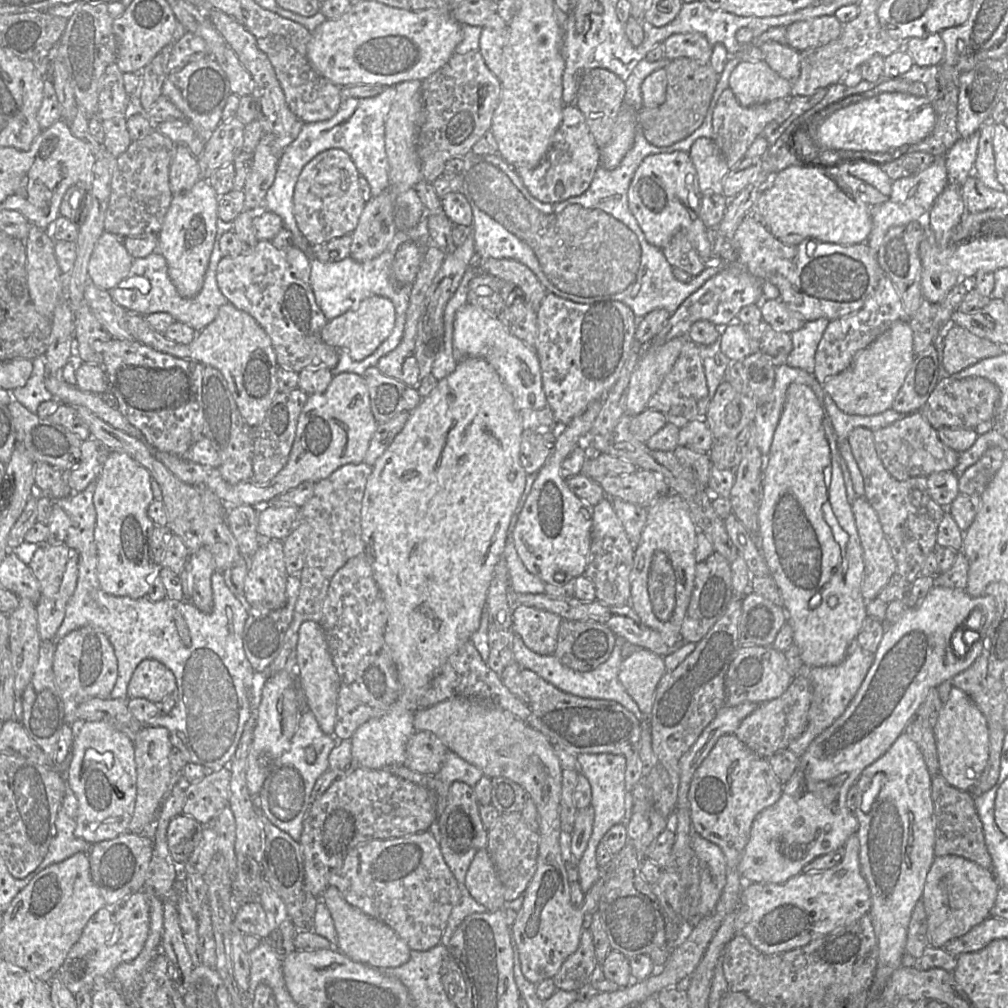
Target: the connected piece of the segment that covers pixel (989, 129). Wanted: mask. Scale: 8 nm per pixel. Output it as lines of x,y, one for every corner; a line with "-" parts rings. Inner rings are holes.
992,121
985,122
980,128
980,138
972,175
975,175
986,187
1003,192
1004,187
998,181
995,170
993,131
994,124

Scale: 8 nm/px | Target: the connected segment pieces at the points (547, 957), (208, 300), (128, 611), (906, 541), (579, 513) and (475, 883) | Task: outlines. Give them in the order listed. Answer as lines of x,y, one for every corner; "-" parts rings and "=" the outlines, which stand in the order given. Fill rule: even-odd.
454,697
440,702
432,707
419,709
414,716
416,731
430,731
452,752
459,755
468,763
479,768
489,778
506,777
521,785
534,801
539,814
539,850
537,869
524,892
524,902
517,912
517,918
512,926
519,949
521,969
530,982
538,984
553,978
560,970
565,960
573,954
579,944
582,931
588,927
592,913
598,910
600,896
603,890
603,878
585,893
583,904
575,907
571,903
570,881
560,847
560,801
562,793
562,771
552,744
540,731
529,726
511,712
493,703
473,698
=
218,218
216,238
204,276
203,287
195,297
184,298
179,295
169,278
167,262
159,252
152,252
144,258
133,258
128,276
120,281
117,287
108,290
110,297
127,312
136,312
142,316
167,312
175,321
183,322
196,332
200,332
216,318
219,308
228,303
226,297
221,293
216,279
217,267
223,258
220,239
228,231
233,231
233,222
223,222
=
96,481
91,482
84,490
73,492
70,495
54,500
70,519
64,543
78,552
78,579
74,593
67,605
65,617
52,641
57,644
66,634
83,626
100,628
108,637
113,646
117,659
118,675
116,683
110,693
112,699
129,699
127,687
138,664
144,659
155,659
168,667
176,678
176,703
169,713
162,713
157,717
142,723
143,726
164,727
170,733
173,747
179,749
186,757
187,762
204,766
210,771
219,771
228,767
231,762
244,726
252,716
251,702
254,705
254,687
260,680
248,661
243,647
243,632
248,618
248,607
242,598
234,595
227,587
222,572
215,570
211,576
213,592
213,610
210,613
200,611
190,600
176,601
165,597
160,601
151,601
148,597
131,598
128,596
114,596
104,592
97,577
98,553
94,539
96,511
93,504
93,495
-
226,607
232,614
231,623
234,632
229,632
229,618
-
181,613
187,623
191,643
185,646
181,641
175,623
175,614
=
856,427
850,432
848,443
863,477
864,498
876,511
896,561
894,575
877,598
887,604
893,600
903,600
921,574
927,556
937,548
938,527
948,507
936,503
929,494
928,476
898,480
889,473
876,452
872,430
=
591,402
582,414
569,424
559,427
554,451
538,471
513,531
513,543
523,564
545,584
561,586
554,579
554,575
560,572
571,576
571,580
584,575
589,561
593,506
571,491
561,474
561,465
577,445
584,444
602,402
=
486,848
477,850
467,871
466,887
488,911
505,909
505,888

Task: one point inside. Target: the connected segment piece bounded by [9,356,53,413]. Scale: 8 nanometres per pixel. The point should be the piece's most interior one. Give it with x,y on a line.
34,392

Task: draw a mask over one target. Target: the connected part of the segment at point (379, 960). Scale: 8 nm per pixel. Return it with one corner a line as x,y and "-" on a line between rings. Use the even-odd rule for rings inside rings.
328,885
322,901
329,910
338,934
336,949
352,959
375,968
394,968
409,961
411,949
397,933
382,921
350,905
335,886

